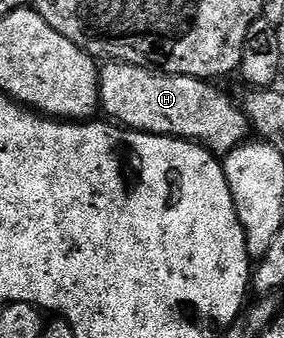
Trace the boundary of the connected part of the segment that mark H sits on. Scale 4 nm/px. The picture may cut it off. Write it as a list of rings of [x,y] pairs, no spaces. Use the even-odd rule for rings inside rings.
[[[107,62],[100,69],[97,83],[99,104],[108,119],[129,130],[140,130],[143,134],[156,134],[166,138],[184,138],[186,142],[196,142],[216,156],[227,154],[241,143],[248,141],[249,123],[247,115],[218,90],[218,85],[201,78],[177,76],[152,72],[146,66],[130,66],[128,62]]]

